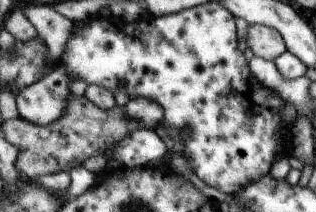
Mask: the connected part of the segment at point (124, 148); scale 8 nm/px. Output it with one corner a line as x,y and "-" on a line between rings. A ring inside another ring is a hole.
138,129
116,143
114,160
122,161
133,169
147,166
167,153
166,143
155,129

